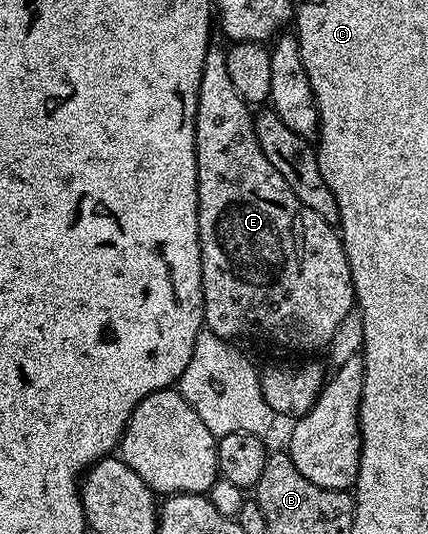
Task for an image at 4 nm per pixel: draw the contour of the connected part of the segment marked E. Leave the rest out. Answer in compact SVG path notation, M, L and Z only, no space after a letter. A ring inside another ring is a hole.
M215 47L208 48L203 70L201 71L201 83L197 95L197 115L195 116L195 158L197 159L197 195L199 196L199 246L201 247L201 279L203 280L203 319L206 328L212 329L217 336L223 337L228 343L234 342L234 337L243 337L247 332L251 332L256 333L259 337L264 337L267 341L280 341L281 344L288 345L291 349L322 350L329 343L329 339L333 339L333 331L337 331L341 319L345 319L345 315L349 315L349 311L356 308L355 288L351 282L349 263L343 250L343 239L339 236L336 226L332 222L321 219L321 215L317 215L317 211L309 211L309 207L305 207L305 203L301 203L301 199L297 199L297 195L293 195L293 187L289 187L289 183L285 183L285 179L281 179L281 175L273 168L273 163L269 163L269 159L265 159L265 151L261 151L261 143L257 143L255 118L252 110L247 102L241 99L241 95L237 95L237 87L233 87L233 79L229 79L227 54L222 48L220 50L215 49Z

